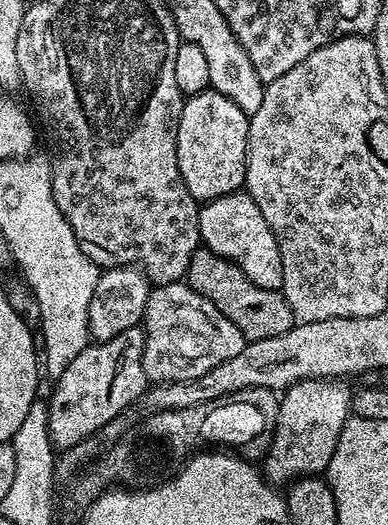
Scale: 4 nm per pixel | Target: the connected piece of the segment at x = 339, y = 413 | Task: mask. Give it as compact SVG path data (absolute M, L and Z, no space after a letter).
M308 378L288 387L280 395L275 432L269 445L269 452L263 459L263 473L274 487L281 488L297 478L321 476L328 471L331 456L335 456L335 444L339 444L339 436L343 432L345 422L351 416L351 390L345 385L346 383L341 380Z

